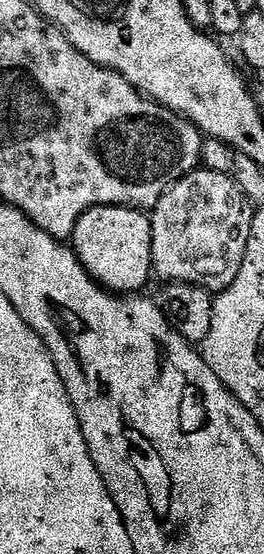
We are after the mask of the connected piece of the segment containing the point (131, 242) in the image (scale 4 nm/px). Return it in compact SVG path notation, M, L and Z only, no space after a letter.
M94 206L74 219L70 249L88 277L112 292L126 291L123 289L134 280L139 270L141 230L135 227L135 212L129 206Z

